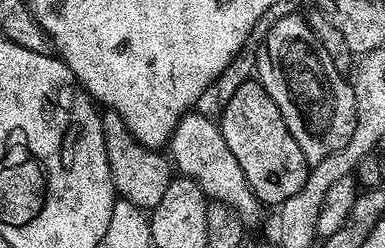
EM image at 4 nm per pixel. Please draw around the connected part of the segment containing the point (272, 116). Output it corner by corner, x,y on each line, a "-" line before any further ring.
255,79
233,90
224,113
218,116
218,123
222,138
226,138
226,146
230,146
230,154
238,158
238,166
242,166
242,174
246,174
246,182
261,205
279,206
302,190
310,171
308,159
302,154
298,142
294,142
294,134
290,134
282,110
278,110
274,98
270,98

